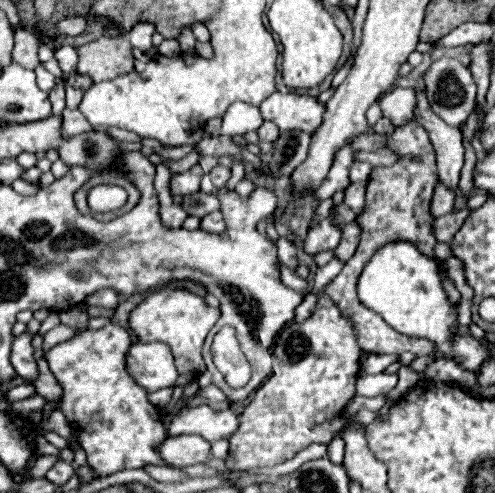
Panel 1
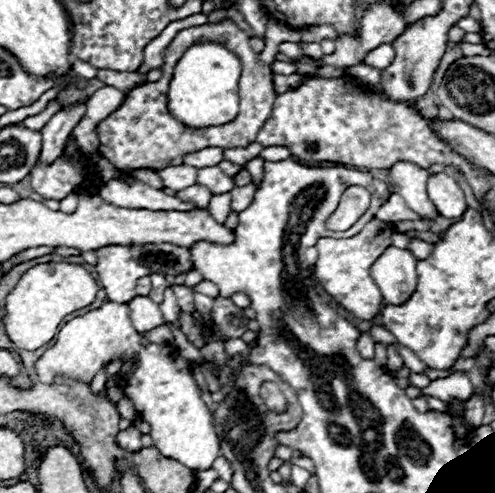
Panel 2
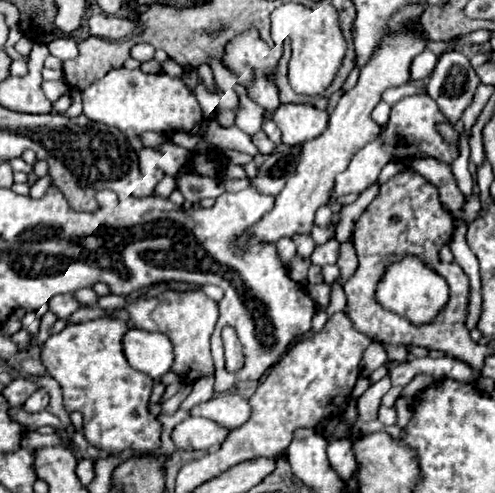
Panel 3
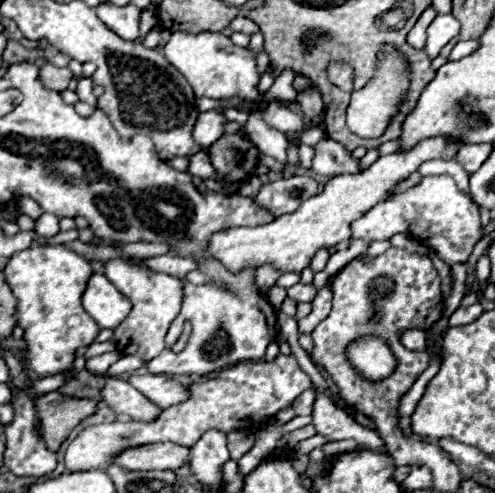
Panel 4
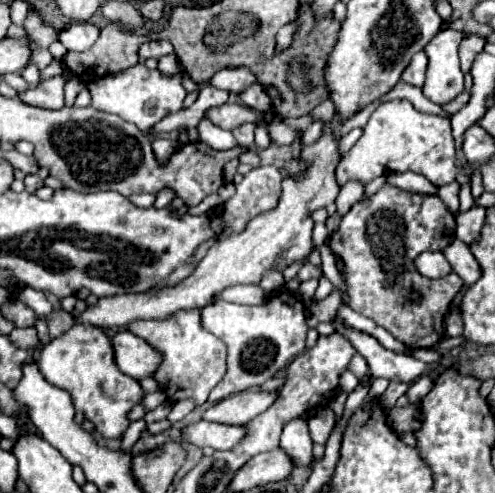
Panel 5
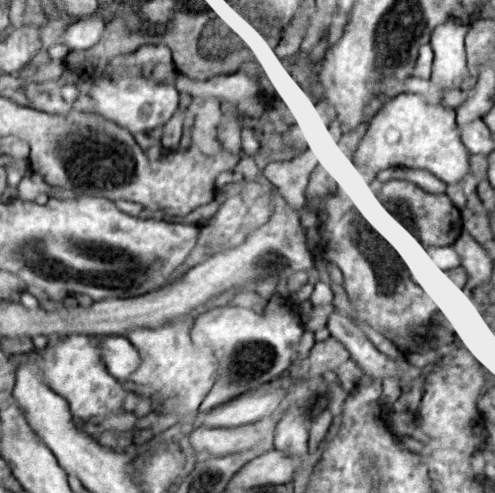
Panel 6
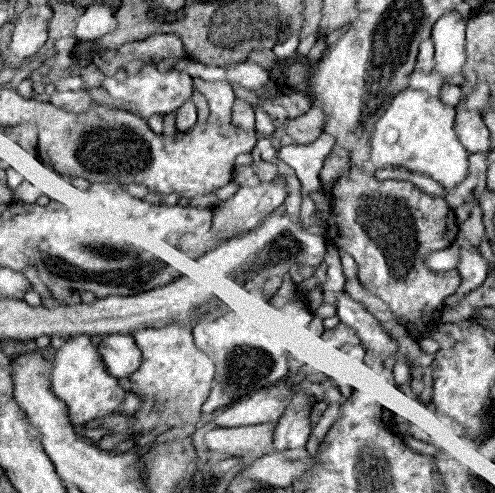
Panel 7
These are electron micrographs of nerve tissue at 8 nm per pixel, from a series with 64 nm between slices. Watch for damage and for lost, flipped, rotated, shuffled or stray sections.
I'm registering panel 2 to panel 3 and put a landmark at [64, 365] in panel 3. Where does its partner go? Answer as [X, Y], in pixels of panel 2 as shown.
[453, 342]

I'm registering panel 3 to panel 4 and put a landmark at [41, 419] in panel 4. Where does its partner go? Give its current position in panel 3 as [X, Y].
[137, 483]

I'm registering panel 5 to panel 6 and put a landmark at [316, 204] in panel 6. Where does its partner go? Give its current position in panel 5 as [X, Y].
[324, 197]

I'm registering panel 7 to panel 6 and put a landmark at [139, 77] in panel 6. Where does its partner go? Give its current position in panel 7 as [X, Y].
[150, 64]

